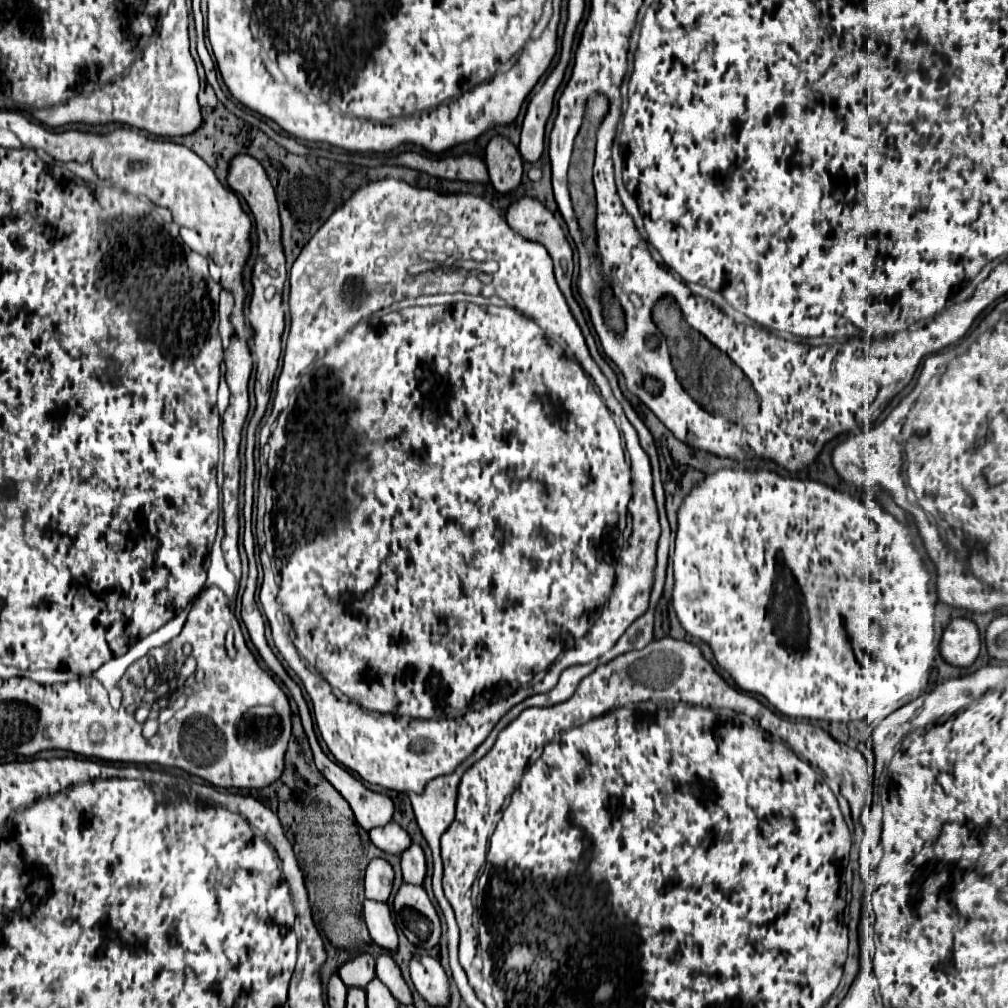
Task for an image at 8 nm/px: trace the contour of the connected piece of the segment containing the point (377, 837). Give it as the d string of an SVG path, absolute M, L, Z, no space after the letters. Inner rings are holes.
M386 823L386 827L374 827L374 831L370 831L370 841L382 849L384 853L402 853L410 843L410 835L398 825L398 823Z

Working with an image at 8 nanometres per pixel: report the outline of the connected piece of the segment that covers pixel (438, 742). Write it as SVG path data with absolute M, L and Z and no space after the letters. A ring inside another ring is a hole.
M392 177L366 183L340 209L336 209L330 215L330 219L314 233L314 237L300 251L298 259L290 269L288 305L290 305L290 333L284 351L284 367L277 379L271 415L259 430L259 445L262 448L270 438L271 425L289 407L289 395L296 391L294 407L290 409L284 423L286 445L278 457L268 461L270 471L266 475L266 504L263 495L259 495L257 502L257 538L265 536L263 519L270 521L270 539L274 545L270 557L272 561L270 581L278 585L276 595L278 603L274 603L274 583L262 585L260 603L272 627L274 645L278 653L284 657L284 661L290 665L290 669L300 677L306 693L310 695L316 725L336 761L340 761L346 769L354 771L372 785L380 785L394 791L422 791L430 779L450 775L462 763L462 759L466 759L488 737L494 723L498 723L498 719L508 709L512 709L530 695L550 691L558 683L558 677L566 667L590 663L600 655L604 655L606 651L610 651L614 643L622 637L622 633L628 629L628 625L634 623L648 609L650 589L654 581L652 571L656 565L656 543L660 537L656 501L652 495L650 461L638 443L634 427L630 425L620 429L617 415L606 406L620 403L614 399L608 379L602 375L602 371L588 353L584 335L574 315L570 313L562 291L556 285L552 259L546 247L542 247L542 243L518 235L506 223L506 219L480 195L472 193L442 195L434 189L418 189L402 179ZM426 239L454 239L458 253L468 253L468 247L478 245L488 253L488 259L494 259L498 263L498 271L492 275L487 274L488 285L474 275L466 275L464 270L446 270L437 274L437 279L421 279L413 276L405 284L407 290L397 292L398 283L402 283L402 279L408 275L406 269L412 265L410 253L414 253L416 247L422 247ZM350 279L358 279L358 283L362 283L362 291L368 291L366 307L358 307L358 311L346 311L338 307L342 291L346 291L346 283L350 283ZM548 335L564 341L570 347L570 351L574 351L576 359L582 365L573 358L572 353L567 352L566 355L564 347ZM334 401L338 401L336 407L342 407L342 413L340 411L330 413L338 413L338 419L342 421L326 423L326 411ZM314 423L326 423L326 431L318 431ZM624 454L627 463L632 465L632 499L630 499L630 467L624 461Z

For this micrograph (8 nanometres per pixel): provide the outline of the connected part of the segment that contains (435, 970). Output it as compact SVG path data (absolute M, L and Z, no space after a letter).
M414 957L410 961L410 977L416 987L416 991L430 1003L430 1005L448 1005L450 993L448 993L448 977L442 969L442 965L430 957Z

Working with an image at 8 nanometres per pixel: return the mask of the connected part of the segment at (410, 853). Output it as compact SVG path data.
M412 843L402 853L402 875L404 875L406 883L422 885L424 875L426 875L426 861L424 861L424 851L420 845Z

